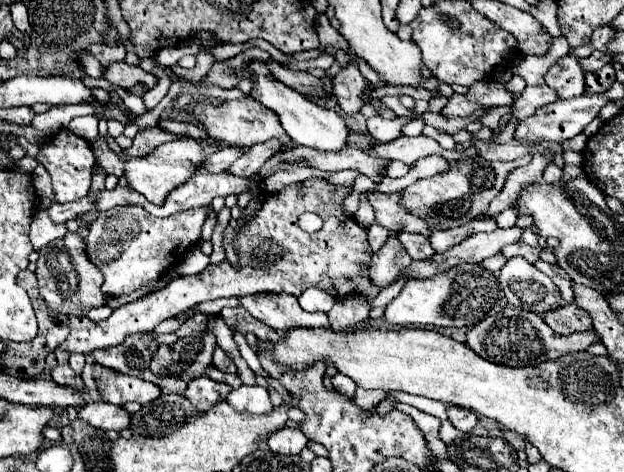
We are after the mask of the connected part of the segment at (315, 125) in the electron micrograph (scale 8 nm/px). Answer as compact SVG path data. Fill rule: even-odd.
M251 60L249 68L257 72L257 82L255 82L255 88L253 88L251 96L279 116L285 132L289 134L289 138L295 144L307 146L307 148L313 148L313 150L319 150L319 152L339 152L339 150L347 148L349 128L347 128L345 120L335 110L323 108L323 106L315 104L313 100L307 100L299 92L289 90L281 82L269 78L269 70L261 60Z

